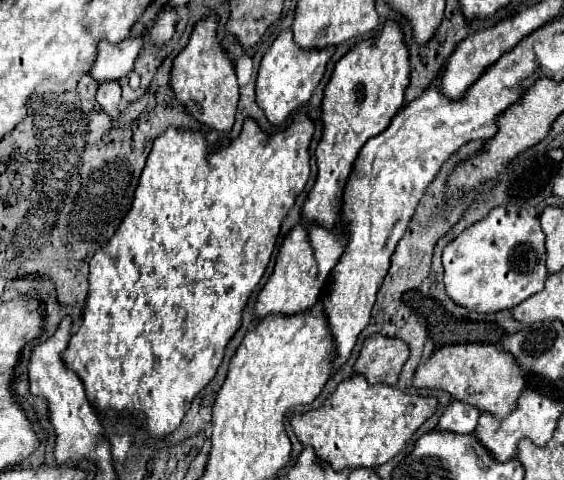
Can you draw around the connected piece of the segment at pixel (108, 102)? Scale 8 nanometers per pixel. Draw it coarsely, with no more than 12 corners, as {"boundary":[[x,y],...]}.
{"boundary":[[99,82],[97,102],[117,120],[121,114],[121,86]]}

